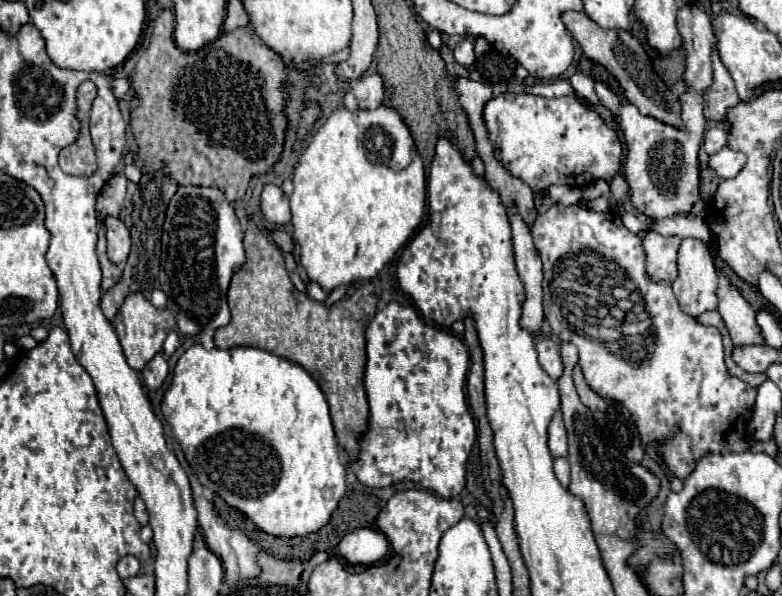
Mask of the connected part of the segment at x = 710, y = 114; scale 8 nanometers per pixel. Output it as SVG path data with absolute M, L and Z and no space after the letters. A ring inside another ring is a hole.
M713 52L713 84L705 92L705 116L707 120L723 122L725 120L725 110L729 106L735 106L739 102L735 82L723 62L719 60L719 54Z

